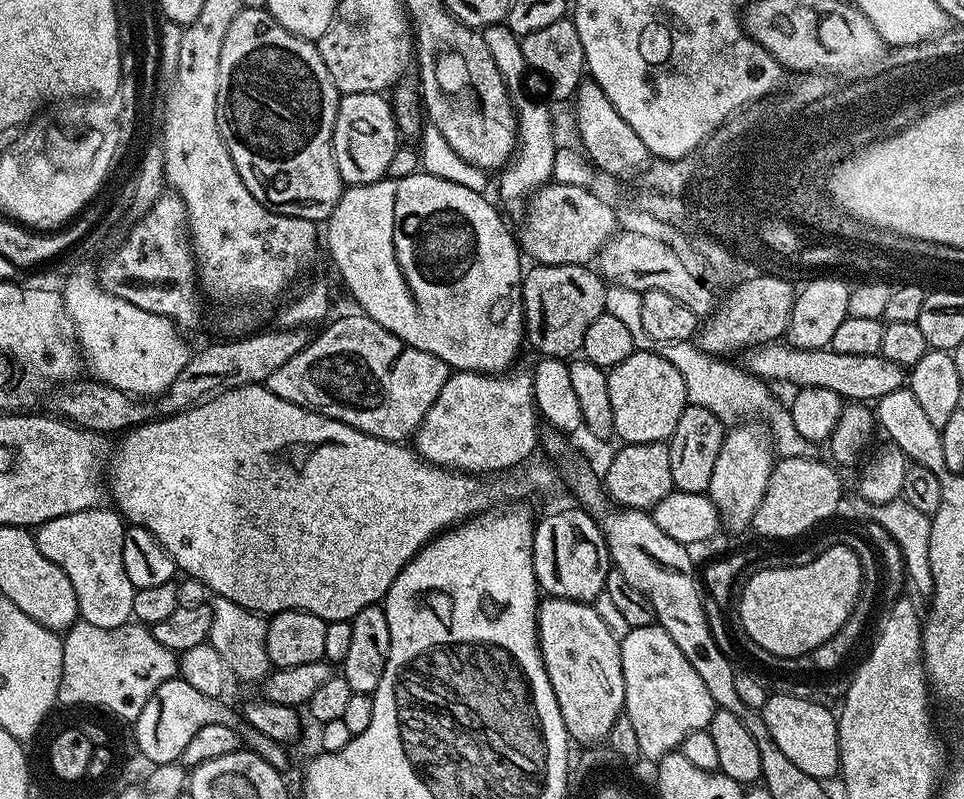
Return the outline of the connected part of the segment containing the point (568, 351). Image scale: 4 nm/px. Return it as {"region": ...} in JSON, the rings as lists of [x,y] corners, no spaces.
{"region":[[[536,264],[522,276],[520,298],[524,302],[527,341],[541,357],[567,361],[584,347],[586,330],[605,312],[606,283],[599,271],[583,264]]]}

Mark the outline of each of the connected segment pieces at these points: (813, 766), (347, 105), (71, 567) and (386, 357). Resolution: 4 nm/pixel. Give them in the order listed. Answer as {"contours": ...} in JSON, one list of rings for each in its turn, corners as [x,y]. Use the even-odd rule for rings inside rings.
{"contours":[[[[772,694],[765,702],[762,713],[774,742],[786,754],[786,758],[790,758],[803,773],[812,775],[818,781],[828,782],[831,776],[835,777],[840,771],[837,713],[820,703],[791,694]]],[[[345,92],[341,95],[338,118],[334,118],[332,149],[338,174],[345,185],[373,184],[385,179],[388,176],[390,158],[394,158],[397,147],[396,115],[392,113],[392,105],[387,95],[379,92]]],[[[108,506],[87,508],[78,514],[54,518],[35,529],[36,549],[70,578],[78,598],[79,619],[95,626],[118,628],[133,619],[136,587],[122,566],[122,542],[126,524],[119,512]]],[[[355,315],[340,316],[329,328],[321,327],[321,332],[313,335],[304,349],[286,362],[286,366],[278,366],[278,370],[270,374],[266,387],[278,394],[278,398],[294,402],[294,406],[302,406],[326,418],[346,422],[346,426],[354,426],[354,430],[362,430],[374,438],[407,441],[415,437],[430,406],[434,406],[434,398],[438,398],[442,386],[448,381],[448,364],[442,362],[442,358],[434,358],[434,354],[426,354],[426,350],[409,348],[370,317]]]]}

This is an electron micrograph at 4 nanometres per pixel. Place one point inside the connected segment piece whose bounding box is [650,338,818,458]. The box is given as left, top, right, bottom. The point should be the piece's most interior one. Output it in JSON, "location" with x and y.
{"location":[734,395]}

